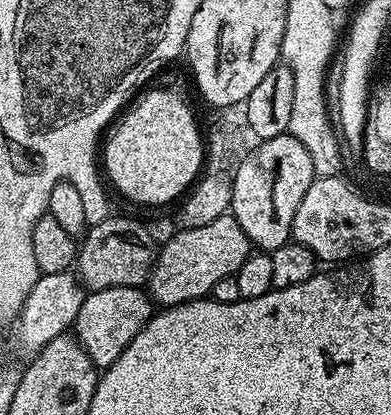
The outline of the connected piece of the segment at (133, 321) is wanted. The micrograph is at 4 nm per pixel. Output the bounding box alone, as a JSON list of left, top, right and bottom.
[74,286,154,369]

